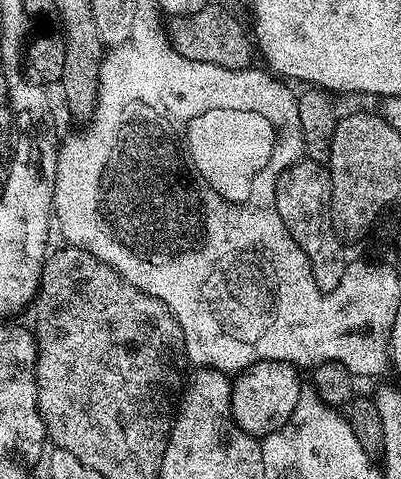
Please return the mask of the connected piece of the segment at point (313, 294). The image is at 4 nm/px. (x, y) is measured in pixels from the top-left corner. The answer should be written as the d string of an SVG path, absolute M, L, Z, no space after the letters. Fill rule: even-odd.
M135 17L130 39L123 46L111 49L102 59L98 104L86 134L68 139L58 150L52 210L57 229L58 226L62 229L69 245L92 252L92 256L112 267L128 284L163 302L184 332L186 356L195 367L212 367L234 376L264 360L291 362L299 368L339 362L346 370L350 366L362 366L357 375L359 379L377 379L378 342L370 342L370 334L362 334L362 310L354 310L354 302L346 302L346 294L333 294L331 290L319 288L317 282L312 280L310 262L304 248L292 240L288 228L284 228L280 220L280 212L276 208L278 177L304 154L298 100L295 91L290 91L285 81L265 69L254 69L229 70L216 64L188 60L171 49L165 35L160 34L152 19Z

